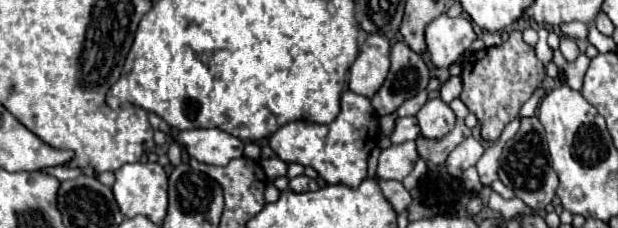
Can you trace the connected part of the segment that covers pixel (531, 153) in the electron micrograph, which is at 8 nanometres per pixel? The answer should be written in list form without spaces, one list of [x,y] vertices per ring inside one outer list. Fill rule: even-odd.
[[[523,118],[521,128],[515,134],[515,138],[503,146],[501,158],[499,158],[499,180],[515,192],[517,198],[521,198],[529,208],[543,210],[547,204],[551,204],[555,190],[559,186],[559,178],[553,170],[553,164],[549,160],[549,150],[545,142],[545,128],[541,126],[539,118]]]

